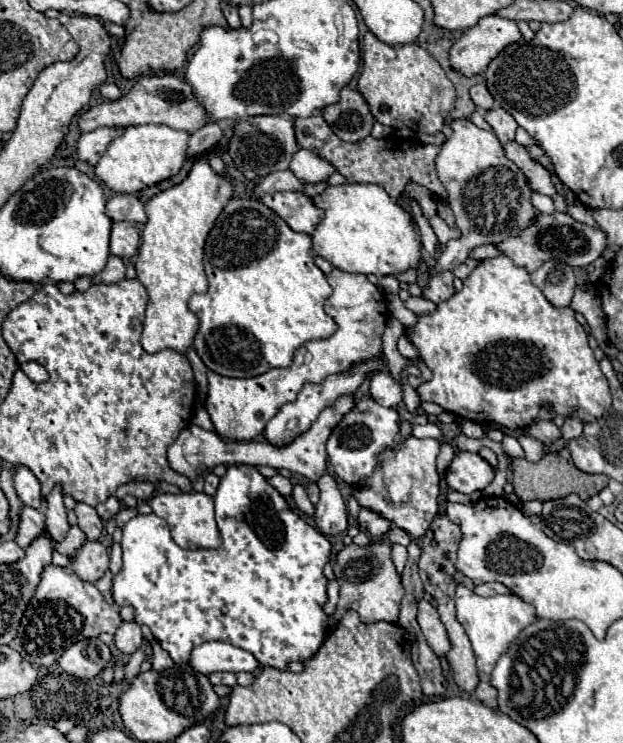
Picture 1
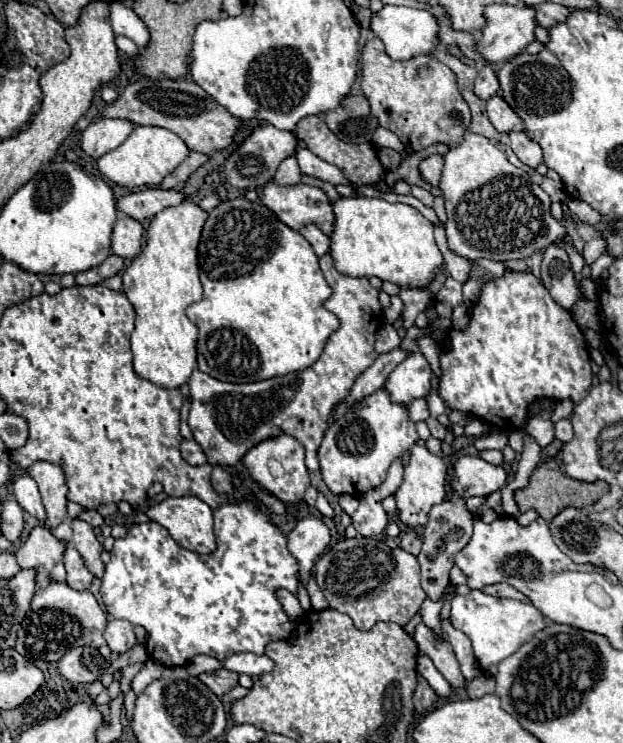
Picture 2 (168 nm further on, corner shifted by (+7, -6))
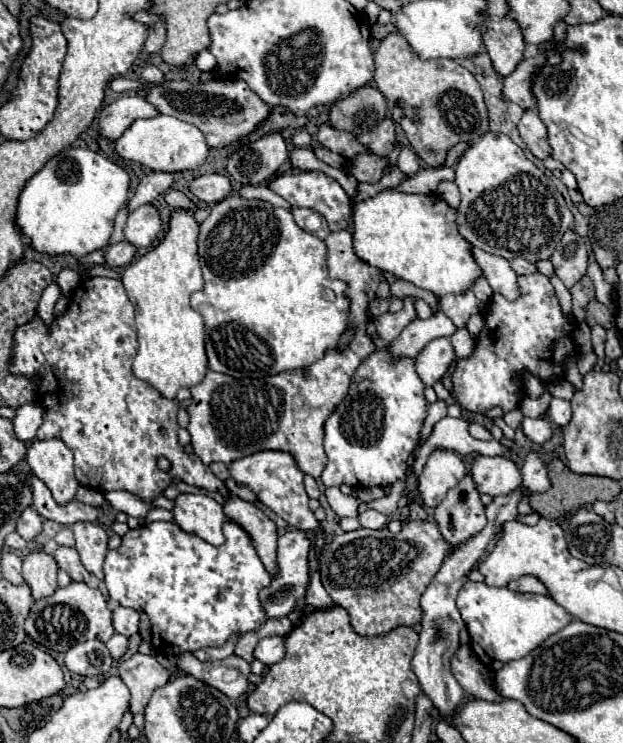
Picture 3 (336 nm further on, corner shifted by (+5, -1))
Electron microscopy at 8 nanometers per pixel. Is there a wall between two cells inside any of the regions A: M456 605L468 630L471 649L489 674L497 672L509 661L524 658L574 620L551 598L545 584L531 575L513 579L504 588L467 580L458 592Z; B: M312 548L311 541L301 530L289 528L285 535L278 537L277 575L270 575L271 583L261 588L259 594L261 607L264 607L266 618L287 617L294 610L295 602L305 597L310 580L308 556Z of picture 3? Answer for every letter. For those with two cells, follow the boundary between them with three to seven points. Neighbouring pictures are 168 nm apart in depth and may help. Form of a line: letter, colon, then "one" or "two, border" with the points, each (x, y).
A: two, border (506, 587), (513, 591), (549, 595)
B: one

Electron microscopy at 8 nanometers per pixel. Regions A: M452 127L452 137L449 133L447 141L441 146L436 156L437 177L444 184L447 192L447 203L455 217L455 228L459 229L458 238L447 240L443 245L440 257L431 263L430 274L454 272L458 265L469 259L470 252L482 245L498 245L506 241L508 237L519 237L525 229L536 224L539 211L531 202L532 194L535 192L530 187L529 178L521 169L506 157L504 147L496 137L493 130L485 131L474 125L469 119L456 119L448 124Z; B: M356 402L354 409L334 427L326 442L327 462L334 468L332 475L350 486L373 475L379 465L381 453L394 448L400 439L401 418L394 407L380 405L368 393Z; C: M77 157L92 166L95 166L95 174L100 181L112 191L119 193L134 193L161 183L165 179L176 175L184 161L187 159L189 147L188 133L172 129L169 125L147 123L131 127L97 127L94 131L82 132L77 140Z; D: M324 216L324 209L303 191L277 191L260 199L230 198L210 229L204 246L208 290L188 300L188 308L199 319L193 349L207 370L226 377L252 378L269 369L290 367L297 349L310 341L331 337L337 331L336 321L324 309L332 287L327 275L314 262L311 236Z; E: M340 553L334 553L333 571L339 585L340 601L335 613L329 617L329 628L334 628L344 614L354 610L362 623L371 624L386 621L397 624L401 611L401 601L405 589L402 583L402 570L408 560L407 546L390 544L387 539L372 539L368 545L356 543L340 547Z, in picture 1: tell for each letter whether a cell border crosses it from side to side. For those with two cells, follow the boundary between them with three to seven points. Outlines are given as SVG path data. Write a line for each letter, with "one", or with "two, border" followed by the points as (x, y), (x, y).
A: one
B: one
C: two, border (124, 128), (122, 134), (105, 149), (95, 165)
D: two, border (260, 198), (291, 228), (306, 232), (310, 236)
E: two, border (391, 544), (393, 564), (400, 574)

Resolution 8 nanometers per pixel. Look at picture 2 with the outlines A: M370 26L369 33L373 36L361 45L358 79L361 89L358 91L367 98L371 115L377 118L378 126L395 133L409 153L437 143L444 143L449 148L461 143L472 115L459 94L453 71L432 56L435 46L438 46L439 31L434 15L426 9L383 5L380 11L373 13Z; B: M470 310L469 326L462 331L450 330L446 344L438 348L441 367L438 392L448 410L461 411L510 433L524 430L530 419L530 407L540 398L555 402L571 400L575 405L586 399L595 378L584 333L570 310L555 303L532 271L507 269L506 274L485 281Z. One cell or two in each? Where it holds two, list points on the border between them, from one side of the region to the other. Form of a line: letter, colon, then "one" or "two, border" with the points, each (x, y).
A: two, border (373, 36), (381, 41), (384, 50), (395, 60), (411, 58), (417, 54), (431, 54)
B: one

